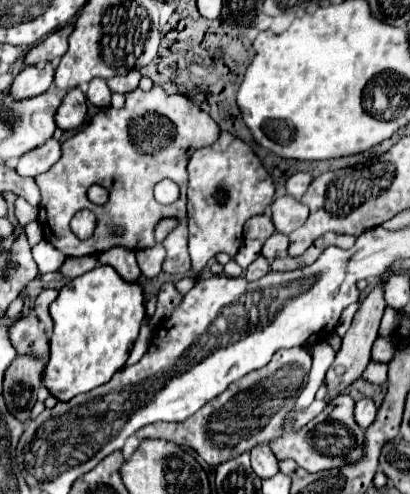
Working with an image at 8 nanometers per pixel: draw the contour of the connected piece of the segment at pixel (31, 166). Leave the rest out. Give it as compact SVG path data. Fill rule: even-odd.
M48 139L42 143L42 147L36 147L34 151L28 151L18 159L16 171L22 177L36 177L40 173L46 173L58 159L60 159L60 141Z

